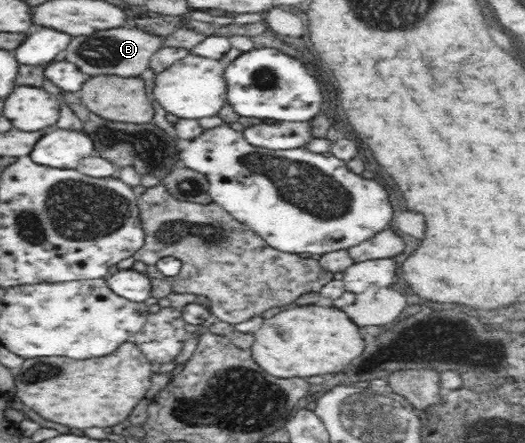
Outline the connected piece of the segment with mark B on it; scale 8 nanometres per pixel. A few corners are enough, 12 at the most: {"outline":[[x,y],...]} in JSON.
{"outline":[[141,29],[75,37],[62,58],[87,75],[139,77],[163,37]]}

